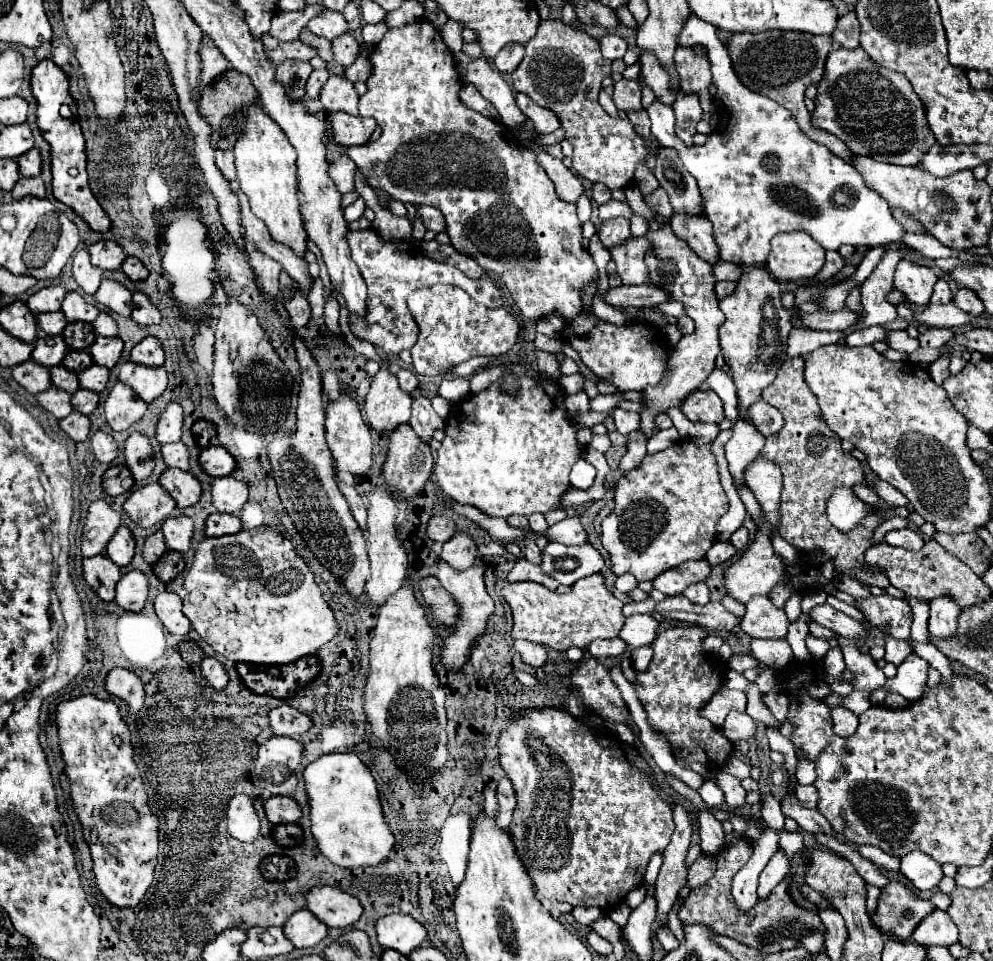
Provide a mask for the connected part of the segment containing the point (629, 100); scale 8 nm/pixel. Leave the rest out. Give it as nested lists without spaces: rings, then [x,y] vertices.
[[[619,80],[615,84],[615,92],[613,92],[613,102],[619,110],[627,112],[627,110],[639,110],[641,106],[635,106],[635,90],[641,90],[641,84],[635,80]]]

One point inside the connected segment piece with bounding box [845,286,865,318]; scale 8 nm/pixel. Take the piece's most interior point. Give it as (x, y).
(853, 302)

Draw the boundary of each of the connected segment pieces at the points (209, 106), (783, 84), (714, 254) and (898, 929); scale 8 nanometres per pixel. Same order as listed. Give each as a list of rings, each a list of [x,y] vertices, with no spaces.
[[[235,68],[223,72],[215,82],[207,84],[207,90],[201,94],[199,102],[199,116],[211,126],[211,146],[215,150],[233,150],[237,140],[243,134],[245,128],[245,112],[249,106],[255,106],[259,102],[259,92],[251,84],[251,78],[237,72]]]
[[[765,30],[763,34],[731,34],[731,38],[725,42],[725,48],[729,52],[729,58],[733,62],[733,70],[739,76],[739,80],[753,92],[763,94],[783,108],[787,108],[799,128],[813,138],[819,144],[825,144],[827,148],[833,150],[835,156],[847,160],[849,164],[853,162],[853,154],[835,138],[833,134],[827,134],[825,130],[817,130],[811,126],[811,114],[805,108],[805,88],[811,84],[819,84],[823,78],[825,70],[825,60],[827,54],[833,46],[831,36],[813,36],[813,34],[803,34],[803,32],[785,32],[785,30]]]
[[[673,214],[669,224],[675,234],[685,240],[703,260],[709,264],[715,264],[719,260],[719,246],[713,240],[711,222],[707,222],[707,218],[683,218],[681,214]]]
[[[891,880],[881,890],[873,920],[881,930],[893,932],[909,940],[913,930],[919,926],[919,922],[925,916],[929,916],[933,910],[935,906],[931,900],[923,900],[901,882]]]

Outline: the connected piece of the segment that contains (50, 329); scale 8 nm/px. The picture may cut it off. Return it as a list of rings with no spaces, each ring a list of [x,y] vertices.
[[[47,312],[47,314],[37,314],[35,316],[37,320],[37,326],[39,330],[43,330],[45,334],[51,334],[51,336],[57,336],[63,332],[67,320],[63,318],[63,312]]]

